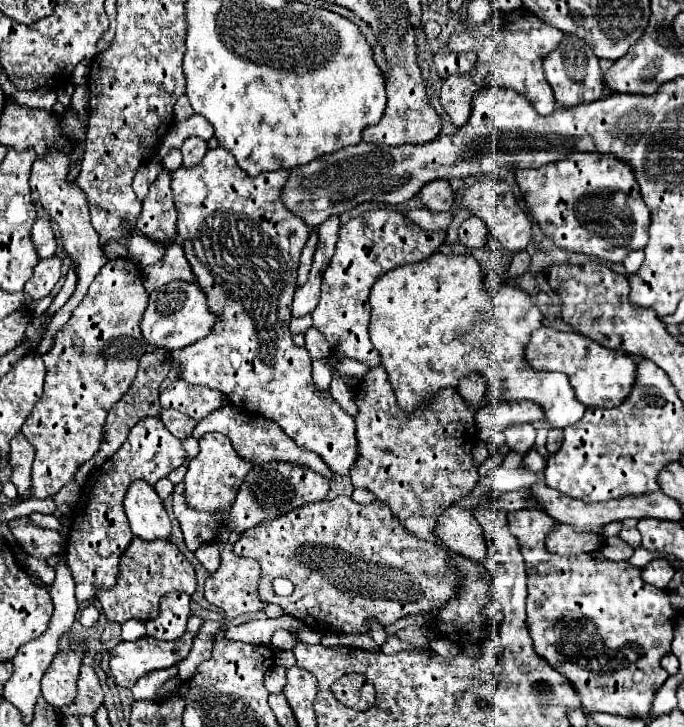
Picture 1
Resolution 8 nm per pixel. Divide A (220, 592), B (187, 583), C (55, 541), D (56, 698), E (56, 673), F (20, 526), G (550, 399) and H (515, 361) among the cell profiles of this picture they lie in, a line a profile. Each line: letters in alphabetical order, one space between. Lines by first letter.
A
B
C F
D E
G H

